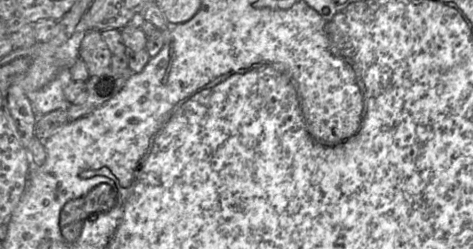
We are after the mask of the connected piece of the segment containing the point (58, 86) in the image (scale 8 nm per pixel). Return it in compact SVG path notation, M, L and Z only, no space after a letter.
M63 68L57 76L43 88L26 93L37 115L45 115L58 109L66 108L68 102L64 89L73 81L70 68Z

